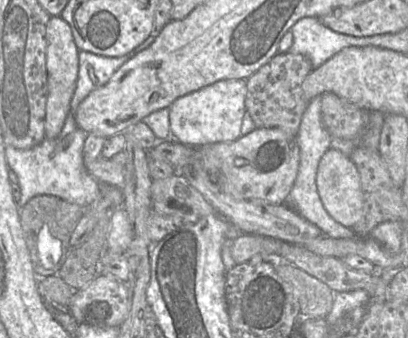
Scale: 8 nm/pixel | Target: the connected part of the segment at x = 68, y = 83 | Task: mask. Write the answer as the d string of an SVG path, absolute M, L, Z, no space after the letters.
M52 16L46 32L46 68L48 75L48 96L45 116L45 135L48 139L58 137L72 112L73 98L79 70L79 49L76 46L70 25L60 16Z

